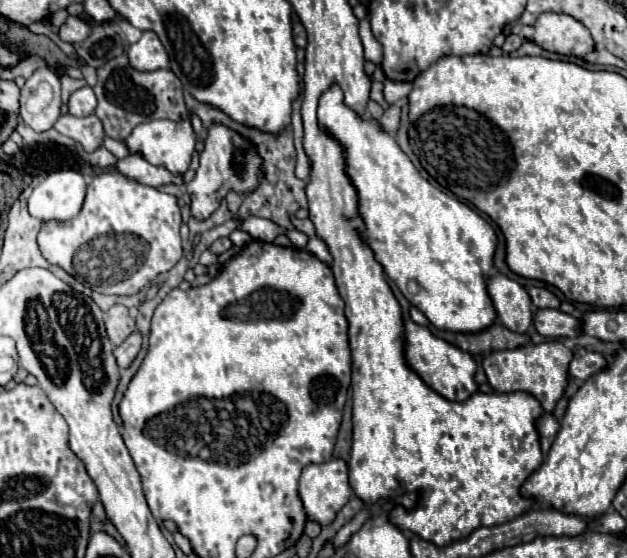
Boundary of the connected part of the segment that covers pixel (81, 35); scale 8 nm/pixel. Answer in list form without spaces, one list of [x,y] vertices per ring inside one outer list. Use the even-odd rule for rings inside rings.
[[[68,16],[66,22],[58,30],[58,38],[64,42],[70,42],[70,44],[80,44],[88,36],[88,32],[90,32],[90,28],[84,20],[80,20],[76,16]]]

